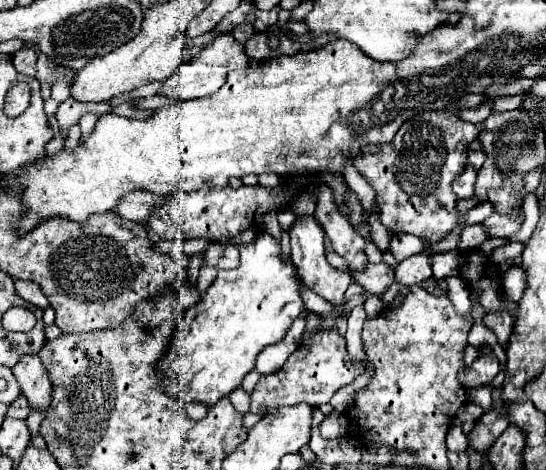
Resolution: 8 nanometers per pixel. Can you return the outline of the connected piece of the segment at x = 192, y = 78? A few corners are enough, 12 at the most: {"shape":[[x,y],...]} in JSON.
{"shape":[[221,34],[163,82],[157,94],[205,98],[227,72],[247,68],[243,44]]}

